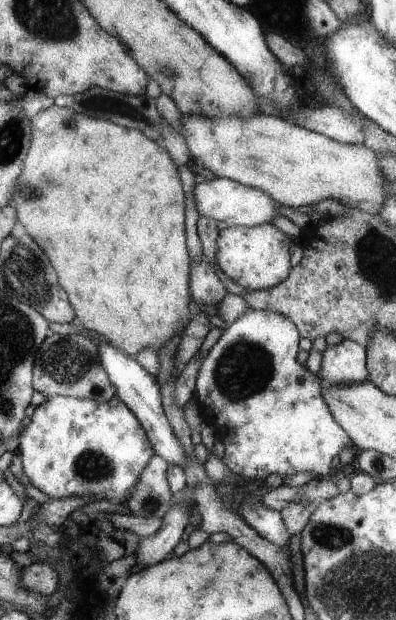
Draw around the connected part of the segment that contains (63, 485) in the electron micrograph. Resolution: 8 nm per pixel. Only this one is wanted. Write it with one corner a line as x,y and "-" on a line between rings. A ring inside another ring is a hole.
61,395
51,397
36,408
27,426
19,434
18,443
24,474
32,486
47,494
50,499
87,499
96,495
96,500
109,499
110,502
123,504
125,496
133,489
142,470
156,455
140,420
116,396
104,403

